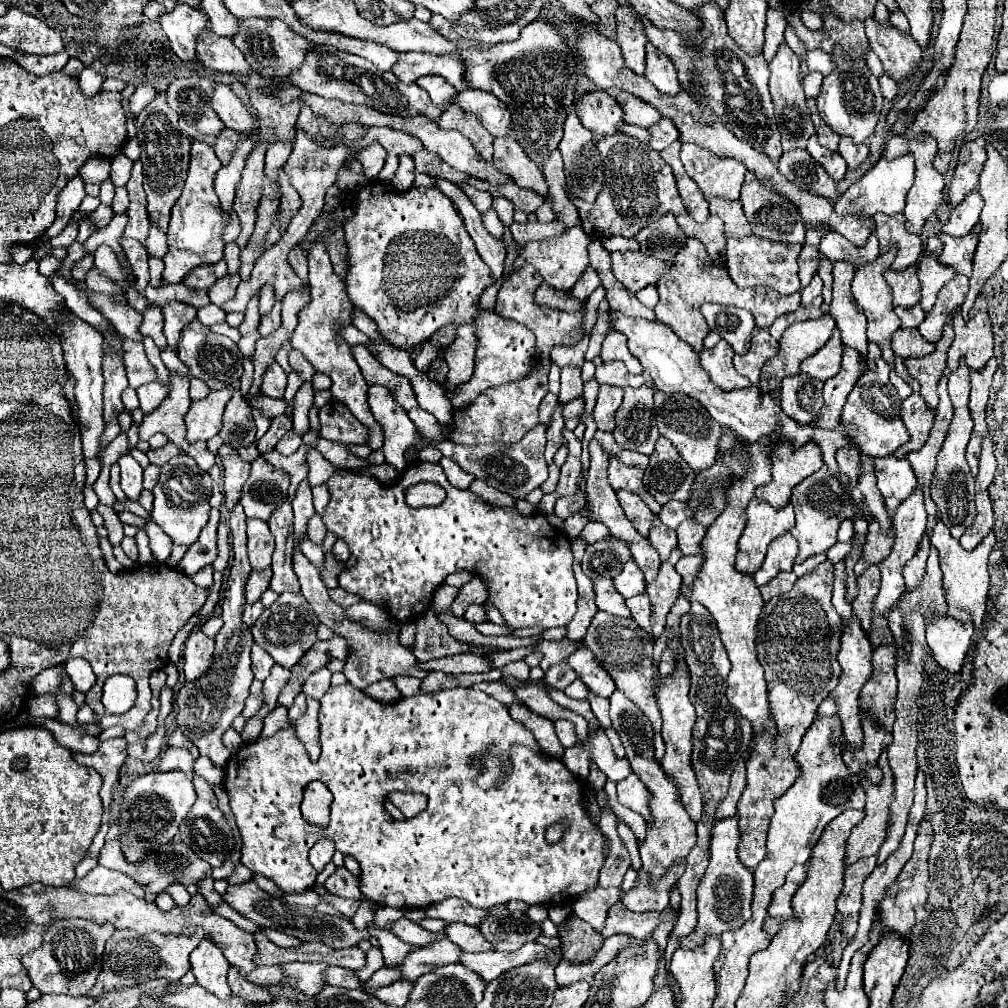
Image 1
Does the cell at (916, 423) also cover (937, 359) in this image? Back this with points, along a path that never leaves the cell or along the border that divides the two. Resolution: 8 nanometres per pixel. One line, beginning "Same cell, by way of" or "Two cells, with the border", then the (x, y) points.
Two cells, with the border (904, 359), (906, 370), (914, 380), (919, 382), (919, 393), (926, 401), (928, 408), (935, 411)

